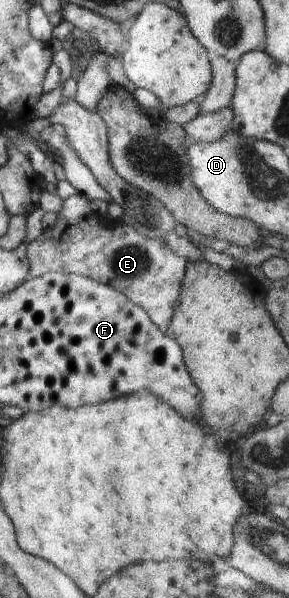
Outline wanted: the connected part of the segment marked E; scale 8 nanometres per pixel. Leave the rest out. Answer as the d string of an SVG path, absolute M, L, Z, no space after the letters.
M77 193L65 198L55 224L45 228L26 249L31 277L63 272L113 286L129 301L144 309L153 325L166 333L188 261L175 255L163 238L146 238L127 224L109 221L106 216L91 209L91 200L86 195Z

